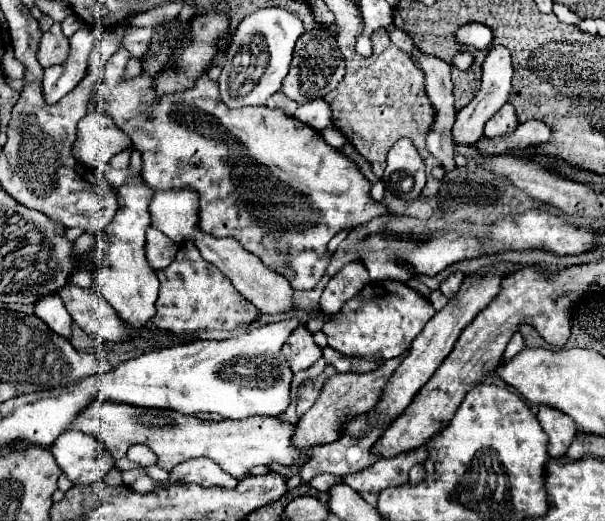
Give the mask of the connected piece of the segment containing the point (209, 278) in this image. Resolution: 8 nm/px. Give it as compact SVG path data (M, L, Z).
M184 242L168 268L156 272L160 280L160 296L156 302L156 314L150 320L154 328L174 334L196 330L240 330L256 320L260 310L252 306L232 282L210 262L200 256L194 242Z

